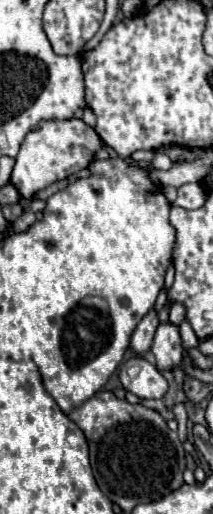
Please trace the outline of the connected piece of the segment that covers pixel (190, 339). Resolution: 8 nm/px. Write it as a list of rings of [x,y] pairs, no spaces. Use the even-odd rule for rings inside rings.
[[[183,320],[179,328],[181,328],[183,346],[185,346],[185,348],[195,348],[195,346],[197,346],[197,336],[195,336],[195,332],[191,330],[191,324],[189,324],[187,320]]]

